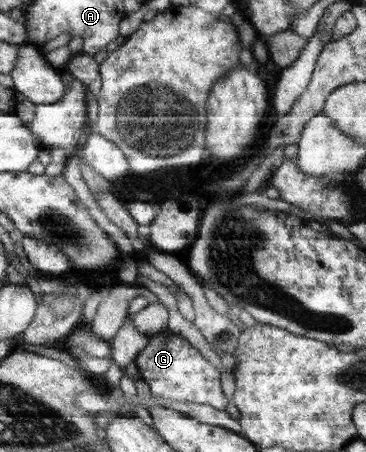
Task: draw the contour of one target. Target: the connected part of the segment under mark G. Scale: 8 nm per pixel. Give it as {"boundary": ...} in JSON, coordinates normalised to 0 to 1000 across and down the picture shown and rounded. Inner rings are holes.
{"boundary":[[[467,730],[399,741],[404,759],[369,790],[383,838],[407,852],[415,876],[484,889],[577,896],[615,909],[620,881],[604,867],[601,823],[511,750]]]}

